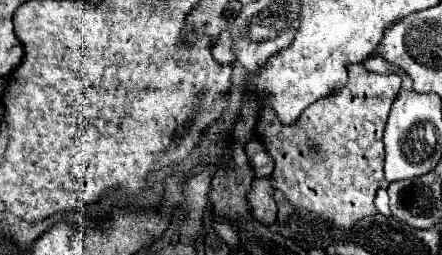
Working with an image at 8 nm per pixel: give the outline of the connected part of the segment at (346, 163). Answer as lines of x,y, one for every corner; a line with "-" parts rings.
362,64
348,66
348,86
344,90
316,100
312,106
308,106
302,116
292,124
284,126
278,122
278,118
272,114
272,110
264,108
258,114
256,122
256,134
268,148
270,156
274,156
274,172
272,172
272,186
282,190
284,196
300,208
306,208
330,222
334,222
336,228
350,230
356,220
364,216
376,214
374,198
380,188
388,188
388,180
384,178
384,128
388,122
388,114
392,108
392,102
396,100
396,94
400,92
400,76
396,74
374,74
368,72

